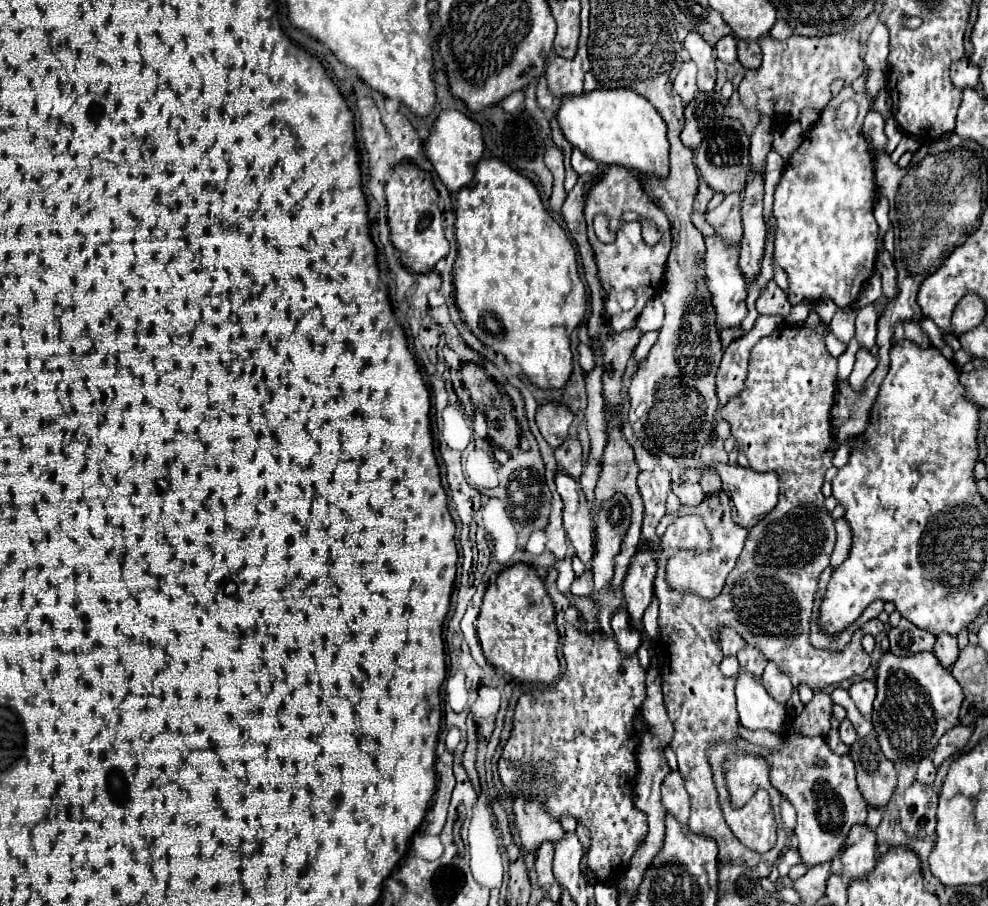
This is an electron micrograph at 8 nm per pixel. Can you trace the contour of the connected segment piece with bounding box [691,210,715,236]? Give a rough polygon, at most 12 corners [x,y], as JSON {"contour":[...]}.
{"contour":[[693,210],[693,224],[705,234],[713,236],[715,230],[705,220],[705,212]]}

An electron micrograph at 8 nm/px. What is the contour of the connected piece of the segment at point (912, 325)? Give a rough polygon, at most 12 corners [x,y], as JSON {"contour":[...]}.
{"contour":[[905,322],[905,338],[921,348],[931,346],[917,322]]}

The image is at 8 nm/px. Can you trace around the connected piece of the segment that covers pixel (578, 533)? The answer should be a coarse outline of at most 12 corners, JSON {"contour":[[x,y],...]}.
{"contour":[[555,476],[563,524],[577,558],[593,558],[593,516],[581,484]]}

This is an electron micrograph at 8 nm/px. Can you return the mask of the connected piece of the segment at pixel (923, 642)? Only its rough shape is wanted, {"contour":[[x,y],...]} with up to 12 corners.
{"contour":[[905,618],[887,636],[891,652],[911,656],[933,650],[935,634]]}

